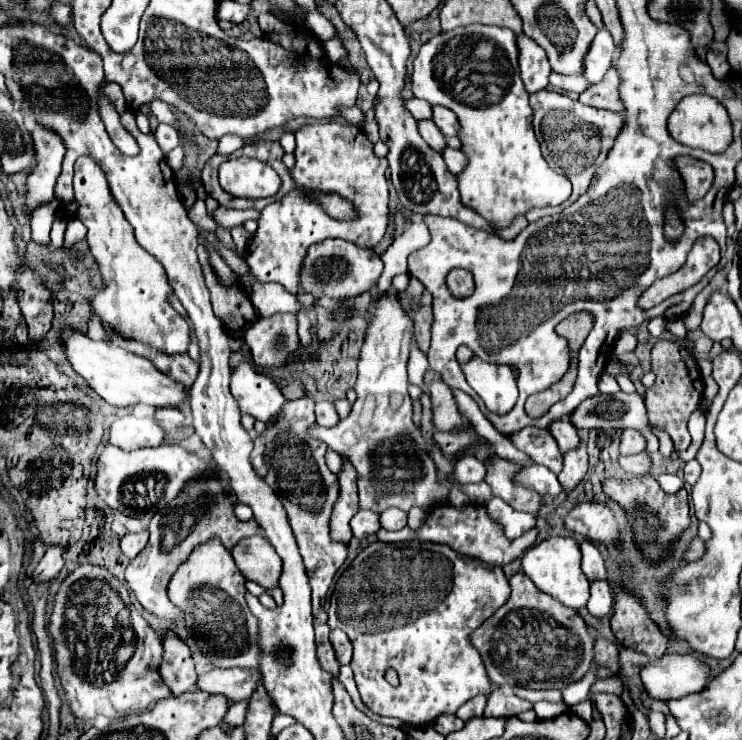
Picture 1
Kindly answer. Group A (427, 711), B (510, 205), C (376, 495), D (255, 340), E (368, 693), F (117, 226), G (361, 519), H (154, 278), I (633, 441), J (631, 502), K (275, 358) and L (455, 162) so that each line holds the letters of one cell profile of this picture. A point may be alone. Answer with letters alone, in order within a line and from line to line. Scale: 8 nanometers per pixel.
A E
B
C
D K
F H
G
I
J
L

